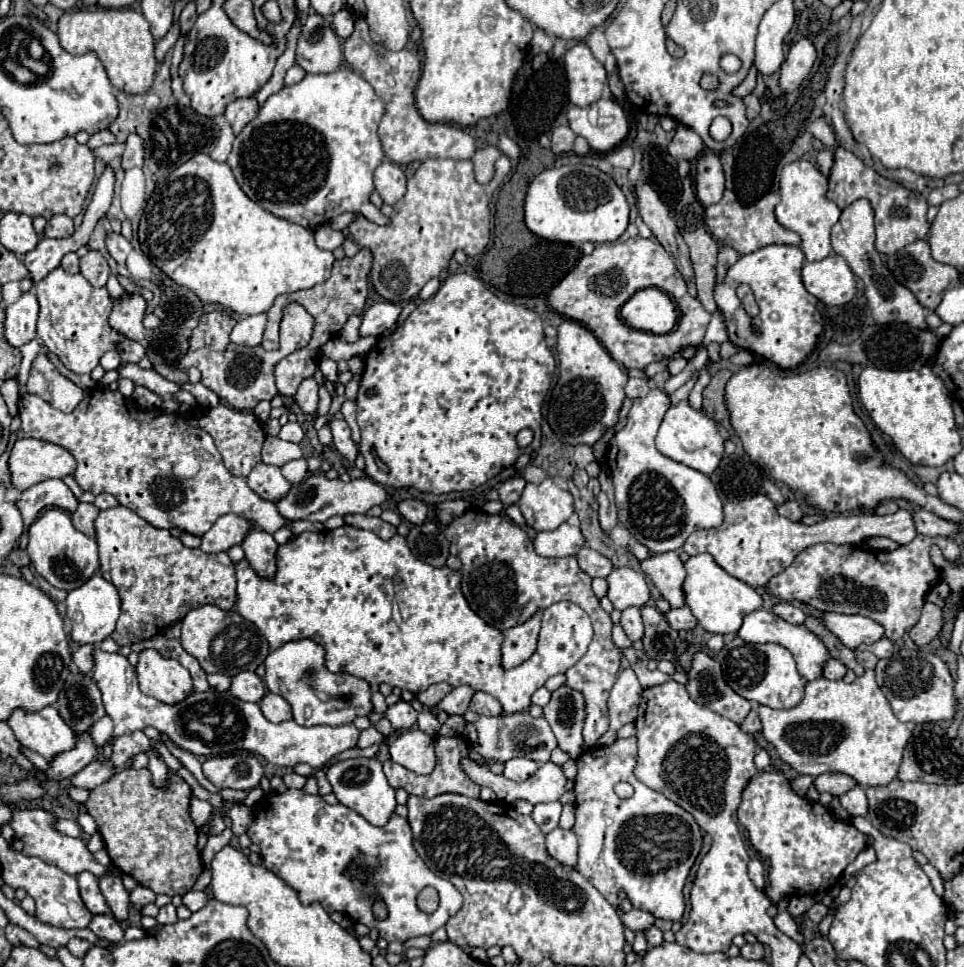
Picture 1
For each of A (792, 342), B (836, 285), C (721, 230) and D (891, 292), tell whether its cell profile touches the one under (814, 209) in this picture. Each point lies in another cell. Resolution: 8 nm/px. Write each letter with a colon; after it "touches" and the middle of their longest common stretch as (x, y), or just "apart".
A: touches (802, 253)
B: touches (819, 259)
C: touches (784, 226)
D: touches (830, 232)

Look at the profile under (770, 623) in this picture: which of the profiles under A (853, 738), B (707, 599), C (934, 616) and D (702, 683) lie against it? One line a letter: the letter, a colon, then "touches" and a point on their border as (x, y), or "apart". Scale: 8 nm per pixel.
A: touches (815, 679)
B: touches (745, 617)
C: apart
D: apart

